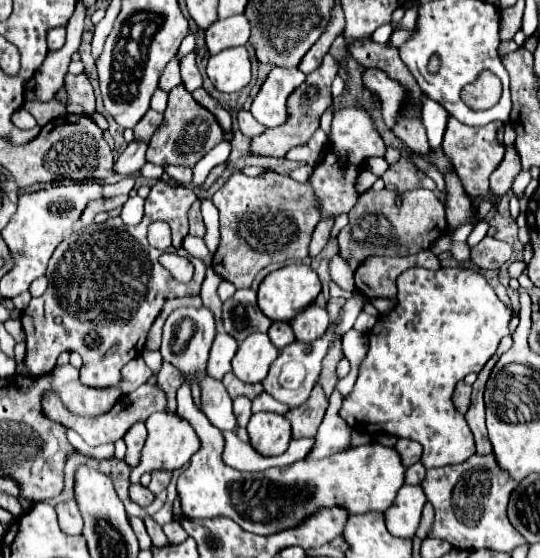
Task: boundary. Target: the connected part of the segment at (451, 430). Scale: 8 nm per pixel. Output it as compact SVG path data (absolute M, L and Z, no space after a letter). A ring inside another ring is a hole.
M409 268L405 270L399 278L397 278L397 288L399 288L399 294L397 294L397 306L387 312L387 314L381 314L377 318L377 324L371 328L369 332L369 350L367 350L367 356L365 360L361 362L359 366L359 376L357 376L357 382L355 382L355 388L353 388L353 394L347 396L343 400L343 406L339 410L341 418L355 430L367 430L371 434L377 434L377 432L387 432L387 434L393 434L393 436L399 436L399 438L411 438L415 442L419 442L423 446L423 466L425 468L441 468L441 466L447 466L447 464L459 464L463 460L467 460L469 456L475 454L475 444L473 444L473 434L465 422L465 418L455 410L453 402L451 402L451 394L453 394L453 388L459 380L465 378L465 374L469 372L479 372L485 362L495 354L497 346L499 346L499 340L503 336L509 334L509 320L513 316L513 310L507 308L493 292L493 288L487 284L487 280L481 276L479 270L467 270L467 268L439 268L439 270L425 270L425 268Z

